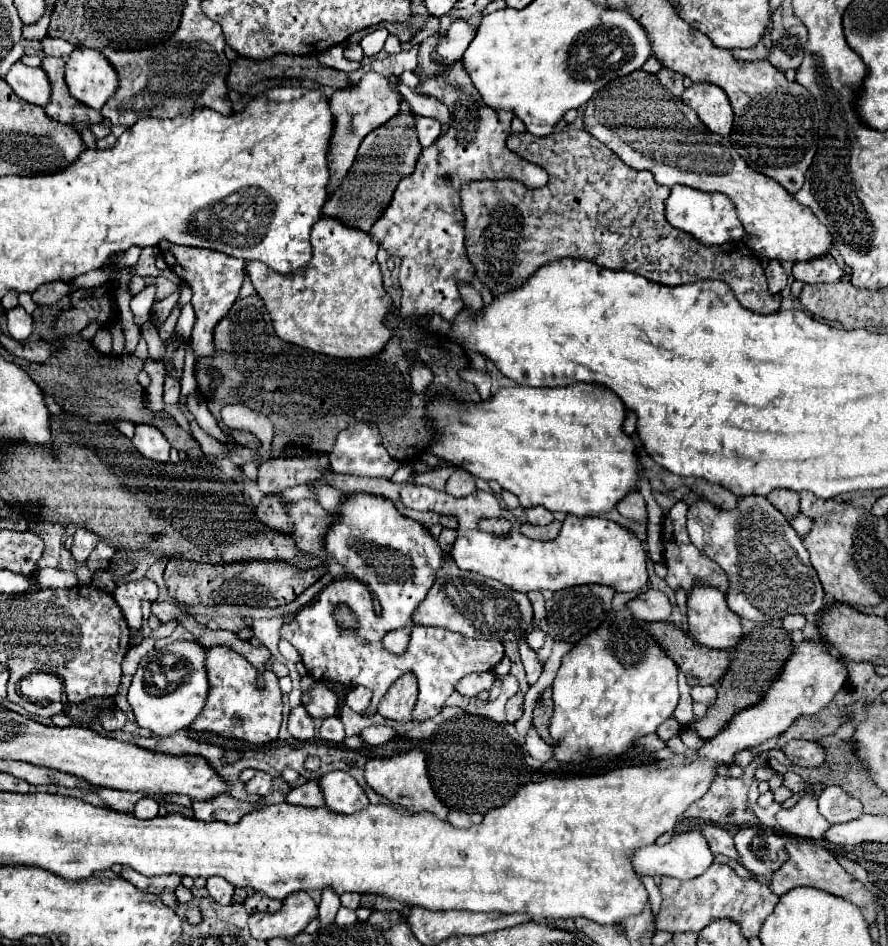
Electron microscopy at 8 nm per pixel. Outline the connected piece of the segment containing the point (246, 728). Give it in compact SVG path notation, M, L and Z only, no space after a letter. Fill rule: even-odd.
M221 645L207 649L207 673L211 681L207 707L203 707L191 729L211 731L221 737L241 739L247 743L269 743L277 739L283 699L275 673L263 673L263 687L257 687L259 671L243 655Z

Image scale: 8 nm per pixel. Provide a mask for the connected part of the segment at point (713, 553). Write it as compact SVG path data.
M765 497L739 499L735 511L719 511L707 501L697 501L687 517L691 543L727 573L727 605L741 619L763 623L791 613L817 615L821 611L825 591L809 553L789 521Z

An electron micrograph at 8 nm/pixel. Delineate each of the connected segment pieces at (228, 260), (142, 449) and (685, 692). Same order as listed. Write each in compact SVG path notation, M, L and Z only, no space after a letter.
M161 241L159 249L161 249L169 269L193 289L191 303L197 313L197 323L193 327L191 347L195 351L195 357L211 355L213 353L213 327L229 313L231 305L239 297L239 289L245 279L245 261L229 257L229 255L213 251L213 249L185 247L185 245L169 243L169 241Z
M147 423L135 425L133 445L147 459L153 459L153 461L159 461L159 463L169 461L169 449L171 449L169 441L165 439L165 435L159 429L155 429L155 427L147 425Z
M679 673L679 691L681 691L681 701L679 701L679 707L675 709L673 717L685 727L693 721L693 707L691 707L693 701L691 701L691 695L689 695L691 687L687 685L687 679L685 679L683 673Z

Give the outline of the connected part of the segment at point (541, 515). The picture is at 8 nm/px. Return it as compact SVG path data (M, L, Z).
M541 505L525 509L525 517L527 517L527 521L533 523L533 525L547 525L547 523L553 521L553 513L547 511L547 509L541 507Z

